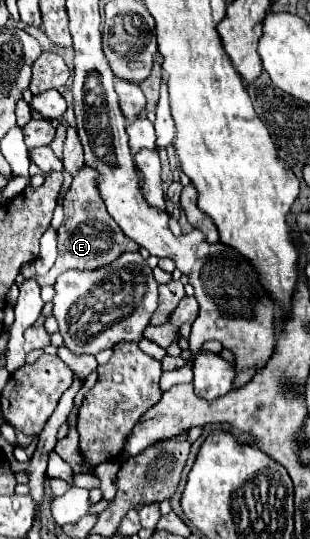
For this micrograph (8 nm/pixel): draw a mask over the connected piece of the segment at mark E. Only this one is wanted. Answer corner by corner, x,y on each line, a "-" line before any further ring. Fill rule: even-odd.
83,167
77,177
73,177
73,183
63,199
63,211
65,211
65,219
57,231
57,261
51,267
51,271
44,276
36,276
40,287
51,285
56,282
56,278
65,271
71,269
79,269
79,271
91,271
91,269
99,269
103,265
113,263
115,259
121,257
121,253
125,251
137,251
139,245
131,239
127,239
127,235
119,229
119,225
111,219
111,215
107,213
103,199
99,197
99,191
95,189
95,171
89,167

